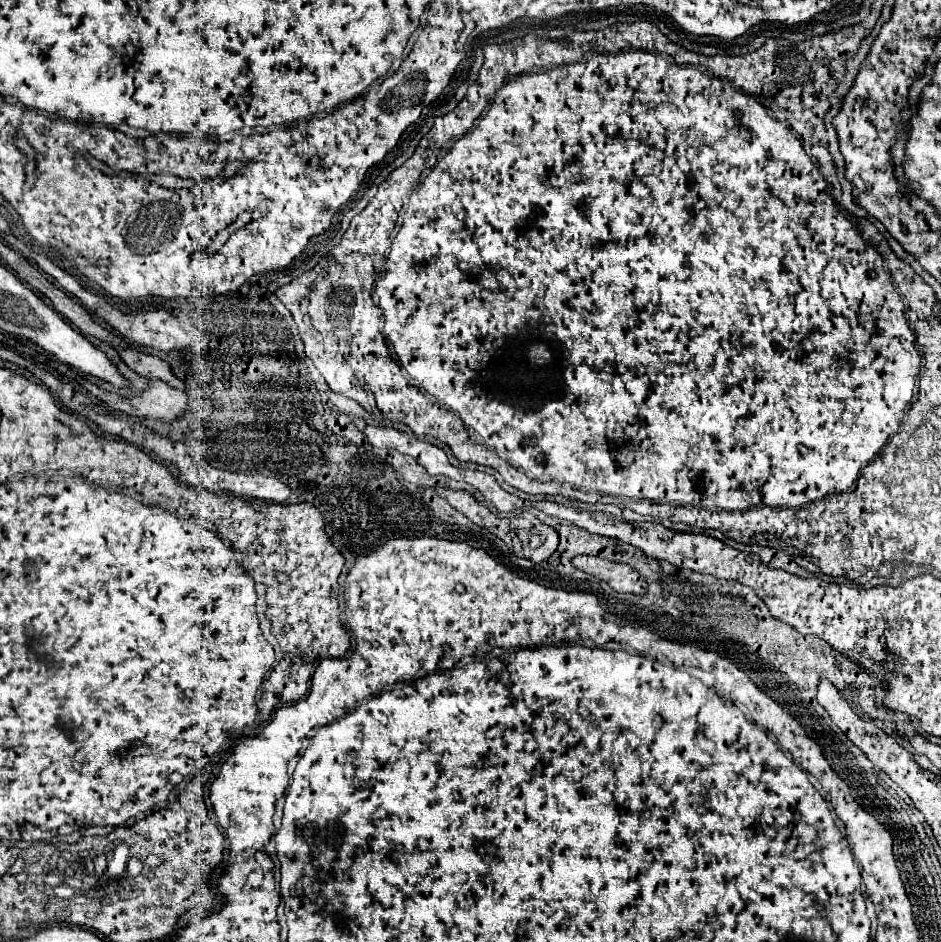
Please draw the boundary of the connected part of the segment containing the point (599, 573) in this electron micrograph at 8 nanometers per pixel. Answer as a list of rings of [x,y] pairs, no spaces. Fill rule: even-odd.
[[[577,556],[573,558],[573,566],[605,580],[617,592],[645,594],[647,590],[647,584],[641,580],[641,574],[637,574],[637,570],[633,570],[629,564],[617,564],[597,556]]]

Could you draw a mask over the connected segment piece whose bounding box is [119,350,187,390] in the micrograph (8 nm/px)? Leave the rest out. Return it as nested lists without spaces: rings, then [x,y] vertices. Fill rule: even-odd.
[[[119,350],[121,354],[121,360],[131,368],[135,370],[137,374],[149,378],[149,380],[161,380],[177,390],[187,390],[185,382],[181,382],[173,372],[171,372],[171,366],[167,362],[163,362],[161,358],[157,356],[151,356],[151,354],[143,354],[143,352],[137,352],[137,350]]]

